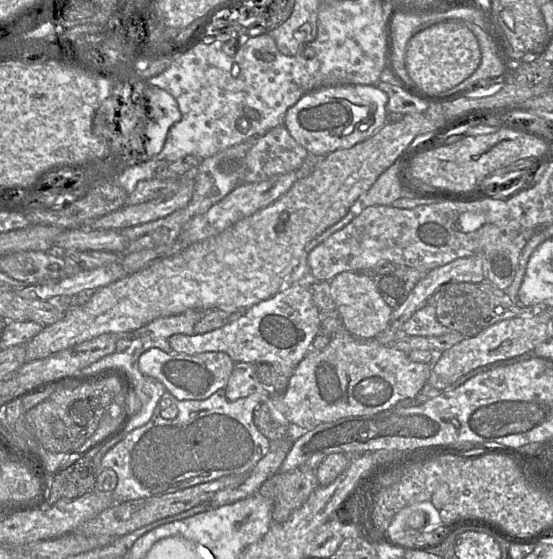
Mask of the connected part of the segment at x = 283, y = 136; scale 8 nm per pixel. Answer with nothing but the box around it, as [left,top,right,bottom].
[243,125,308,183]

